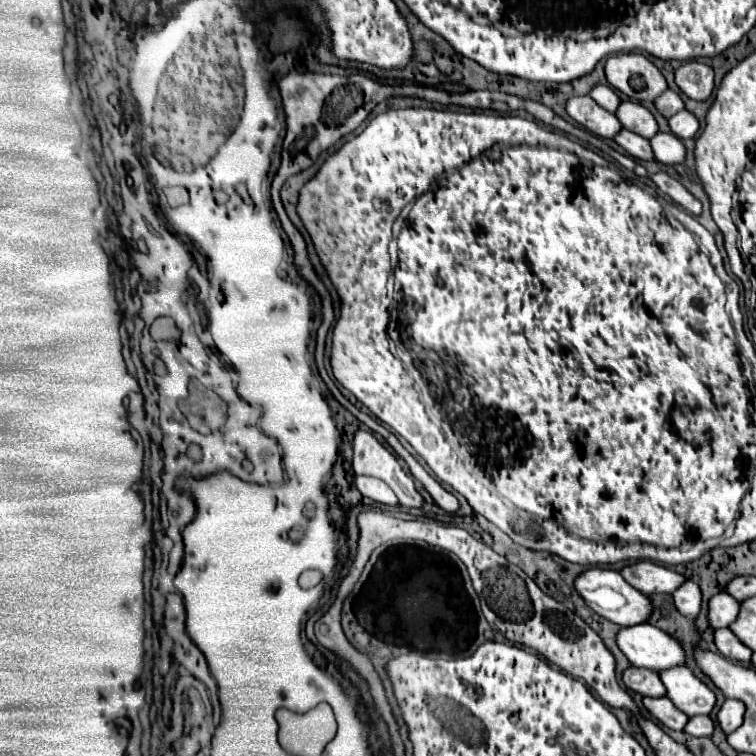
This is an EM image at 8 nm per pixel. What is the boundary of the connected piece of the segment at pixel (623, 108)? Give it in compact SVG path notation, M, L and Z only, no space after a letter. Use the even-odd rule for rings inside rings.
M624 99L620 103L620 107L616 109L616 117L620 119L620 125L628 131L634 131L646 139L650 139L652 135L658 133L658 123L654 121L652 113L642 107L640 103L636 101L630 101L630 99Z

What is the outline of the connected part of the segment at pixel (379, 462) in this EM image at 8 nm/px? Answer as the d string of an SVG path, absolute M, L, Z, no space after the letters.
M356 431L354 433L354 457L352 457L352 469L358 475L370 475L376 479L382 479L398 497L402 507L408 509L420 509L422 497L414 487L412 477L408 477L396 457L380 445L380 441L370 431Z

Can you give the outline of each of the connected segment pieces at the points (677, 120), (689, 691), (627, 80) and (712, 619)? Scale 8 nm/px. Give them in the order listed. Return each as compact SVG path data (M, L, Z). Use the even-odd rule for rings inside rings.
M680 111L680 113L676 113L676 115L672 115L670 119L668 119L668 125L670 125L670 131L678 137L678 139L690 139L690 137L694 137L696 135L696 131L698 131L698 119L690 113L690 111Z
M684 665L660 671L660 681L666 687L666 697L688 717L708 715L716 703L714 693Z
M640 53L610 57L604 73L614 89L636 101L654 101L666 89L664 75Z
M716 593L708 601L708 623L712 629L722 629L728 627L738 617L740 603L732 599L728 593Z

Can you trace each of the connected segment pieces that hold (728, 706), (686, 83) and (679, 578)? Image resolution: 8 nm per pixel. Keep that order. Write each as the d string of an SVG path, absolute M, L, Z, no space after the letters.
M726 699L724 705L720 707L716 719L718 719L720 729L722 729L726 735L730 735L730 733L736 731L736 729L742 725L742 721L744 721L744 703L742 703L742 701L736 701L736 699Z
M688 61L674 73L674 83L680 91L696 101L704 101L710 97L714 89L714 71L698 61Z
M636 561L632 565L626 565L620 573L634 589L638 589L646 595L672 593L686 579L684 575L680 575L664 565L658 565L654 561Z

